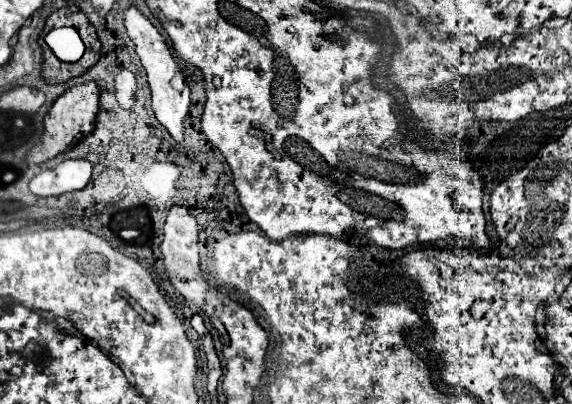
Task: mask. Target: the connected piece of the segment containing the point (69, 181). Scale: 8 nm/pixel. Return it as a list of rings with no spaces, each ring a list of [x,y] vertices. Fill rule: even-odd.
[[[82,159],[62,161],[54,169],[38,173],[30,181],[30,191],[38,197],[80,191],[90,181],[90,175],[92,175],[92,165],[88,161],[82,161]]]

